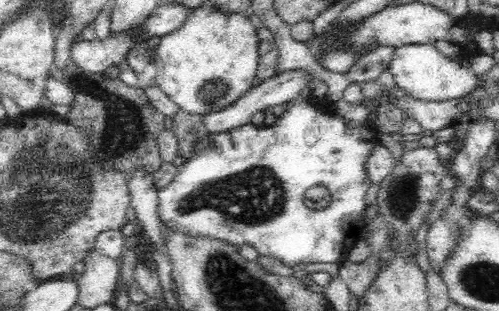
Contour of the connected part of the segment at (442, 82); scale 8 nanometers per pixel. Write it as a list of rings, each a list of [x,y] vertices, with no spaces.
[[[404,44],[395,49],[389,71],[394,76],[395,87],[401,88],[407,96],[414,100],[423,100],[424,102],[444,101],[460,99],[471,90],[482,87],[482,81],[478,81],[478,76],[471,72],[469,68],[462,67],[455,58],[447,57],[442,54],[432,44]]]

